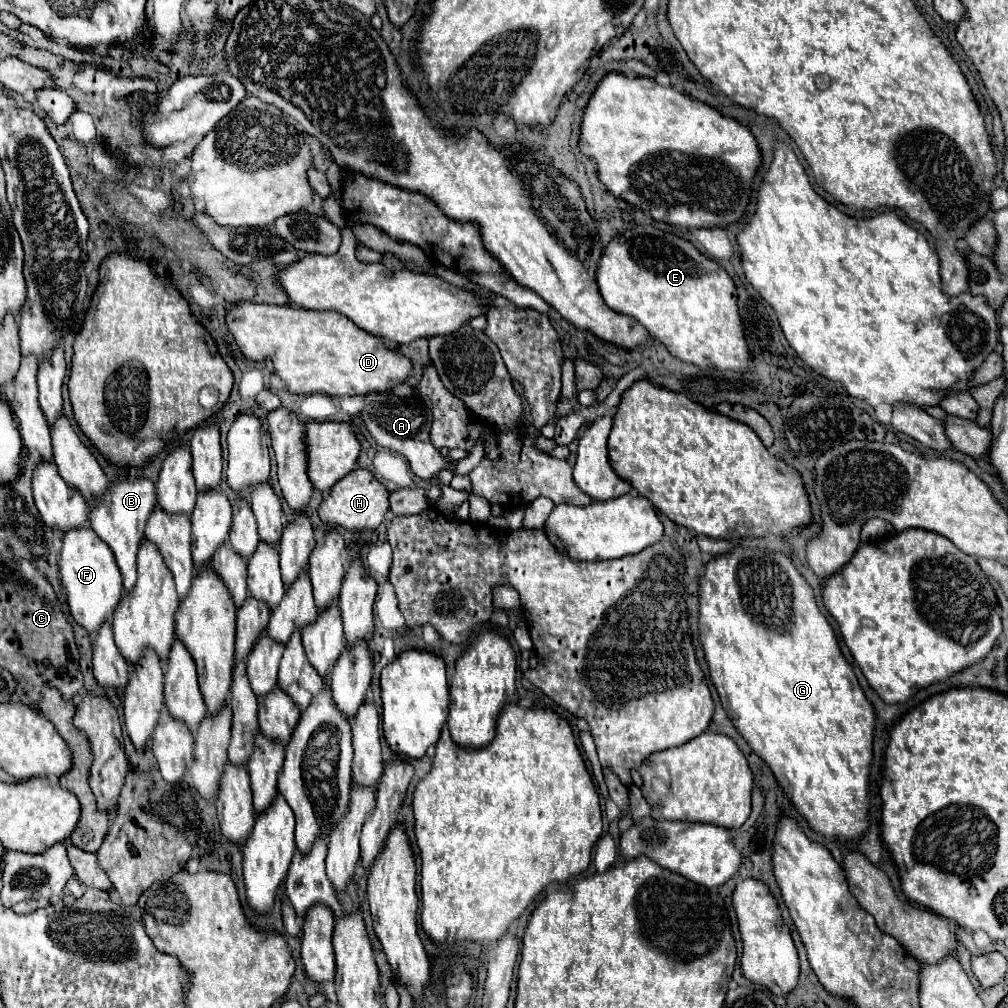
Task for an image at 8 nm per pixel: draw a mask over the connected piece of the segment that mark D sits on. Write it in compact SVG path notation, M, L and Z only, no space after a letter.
M240 302L228 310L228 328L236 338L242 354L252 362L272 360L274 374L278 374L292 394L328 394L328 396L356 396L370 392L390 392L394 386L406 382L412 376L414 362L402 352L390 348L382 338L372 336L358 328L352 320L332 310L306 310L276 304Z

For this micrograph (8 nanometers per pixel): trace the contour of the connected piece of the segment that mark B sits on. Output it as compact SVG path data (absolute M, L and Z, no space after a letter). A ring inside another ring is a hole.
M122 478L110 484L106 494L92 506L90 510L90 526L94 532L112 548L116 562L120 566L122 578L124 578L124 588L132 590L136 582L136 552L140 546L140 540L144 538L144 526L148 516L154 510L156 504L156 488L154 482L148 478ZM108 490L110 490L110 502L108 502ZM118 522L122 522L118 526Z

